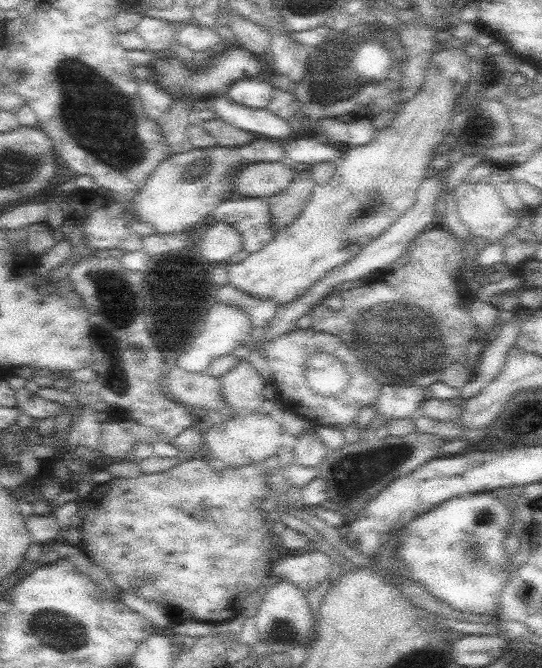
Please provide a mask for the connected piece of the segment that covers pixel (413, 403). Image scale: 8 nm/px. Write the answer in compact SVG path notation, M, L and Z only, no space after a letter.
M388 384L383 386L376 406L389 422L415 416L428 397L428 389L422 386Z

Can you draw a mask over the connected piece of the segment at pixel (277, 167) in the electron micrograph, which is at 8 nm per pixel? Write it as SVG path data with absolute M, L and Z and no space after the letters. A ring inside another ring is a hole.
M279 139L252 140L252 144L240 148L224 148L220 145L214 148L193 148L188 152L170 155L162 161L148 177L144 187L132 197L130 204L134 206L134 212L140 221L147 222L157 234L178 234L194 228L194 224L200 224L213 214L219 204L235 197L232 194L238 197L271 197L288 189L294 175L294 164L286 161L286 149Z

